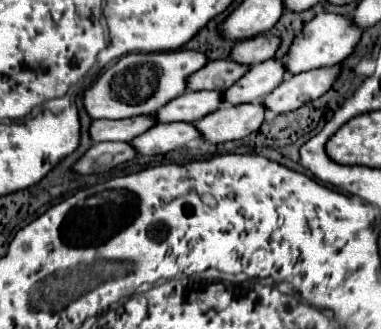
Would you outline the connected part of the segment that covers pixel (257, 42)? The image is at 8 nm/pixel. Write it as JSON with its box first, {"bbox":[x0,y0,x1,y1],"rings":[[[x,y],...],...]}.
{"bbox":[230,34,280,66],"rings":[[[262,34],[252,40],[238,42],[234,46],[230,58],[236,62],[244,62],[248,66],[254,66],[256,62],[272,58],[276,54],[278,46],[280,46],[280,38],[276,38],[274,34]]]}

